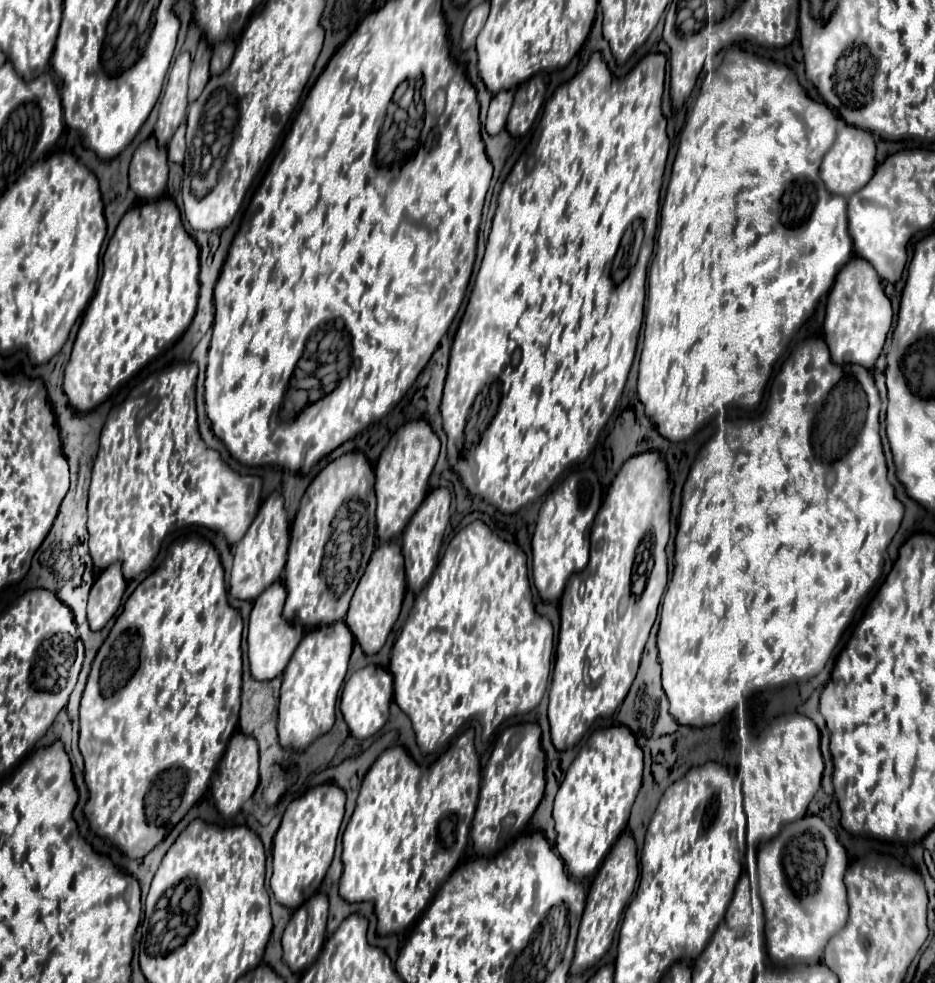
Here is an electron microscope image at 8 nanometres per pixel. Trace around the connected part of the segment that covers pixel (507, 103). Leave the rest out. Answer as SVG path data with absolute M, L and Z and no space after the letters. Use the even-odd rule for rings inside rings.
M506 89L506 91L492 95L492 101L488 107L488 117L486 117L486 131L490 135L496 135L498 131L502 131L506 127L506 115L512 107L512 97L514 97L514 89Z

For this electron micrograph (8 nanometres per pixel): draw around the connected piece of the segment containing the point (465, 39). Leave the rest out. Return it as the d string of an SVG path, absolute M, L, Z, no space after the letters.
M484 1L484 3L476 5L476 7L468 13L468 17L466 17L466 21L464 21L464 27L462 27L462 39L460 39L460 47L462 47L462 49L468 49L468 47L474 45L476 35L478 35L478 31L482 29L482 23L486 21L488 11L490 11L488 1Z

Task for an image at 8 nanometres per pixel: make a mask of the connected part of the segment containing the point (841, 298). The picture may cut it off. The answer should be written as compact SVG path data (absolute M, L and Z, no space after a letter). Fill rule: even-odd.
M852 257L836 277L836 283L828 295L824 337L832 359L842 363L858 363L866 369L874 369L874 361L886 341L886 333L892 325L892 305L884 293L882 281L876 271L862 257Z

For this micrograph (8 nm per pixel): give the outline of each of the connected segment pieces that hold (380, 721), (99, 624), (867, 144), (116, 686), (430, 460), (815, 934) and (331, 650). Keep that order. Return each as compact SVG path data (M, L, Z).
M368 665L352 673L344 683L342 695L340 695L340 711L344 715L344 721L350 727L350 733L356 739L372 737L386 723L390 701L392 701L392 675L388 669L378 665Z
M112 563L98 573L88 599L88 623L90 629L102 629L120 609L122 595L126 589L126 579L122 575L122 565Z
M844 123L842 127L838 127L836 141L822 159L820 175L822 175L822 181L826 183L828 191L848 197L870 181L870 175L874 175L874 167L876 167L876 145L874 145L872 133L868 129Z
M188 537L182 541L178 539L168 547L164 561L128 597L122 613L116 617L116 623L112 625L108 637L100 645L96 659L92 663L88 683L80 701L80 753L84 757L84 777L90 791L90 799L84 813L90 821L92 831L116 843L122 849L122 853L128 857L144 857L146 853L150 853L168 835L168 831L184 817L184 813L196 803L196 799L202 797L202 793L208 789L212 769L222 757L222 751L226 749L230 735L236 731L238 709L240 709L240 687L242 687L242 649L240 649L242 617L228 603L226 597L228 595L224 583L224 567L212 543L202 537Z
M408 421L402 425L384 451L378 457L376 463L376 529L378 529L378 539L388 541L396 539L402 535L406 523L422 503L426 491L428 491L428 477L434 469L434 463L438 459L440 451L440 439L432 431L432 427L424 421Z
M806 813L802 819L788 823L782 831L758 851L758 883L760 899L766 917L766 949L776 965L804 965L822 961L824 947L832 935L836 935L848 919L848 901L844 887L844 871L848 867L846 849L838 843L832 829L814 813Z
M344 621L316 627L302 637L282 673L278 737L284 747L306 749L318 735L326 733L334 725L334 707L348 669L352 645L354 637Z

